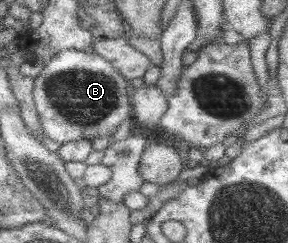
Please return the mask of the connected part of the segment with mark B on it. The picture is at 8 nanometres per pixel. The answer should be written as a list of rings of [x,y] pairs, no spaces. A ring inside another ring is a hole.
[[[64,49],[47,61],[42,73],[35,78],[34,101],[44,125],[44,132],[48,138],[61,144],[58,152],[64,161],[86,161],[86,157],[95,151],[92,149],[92,138],[112,137],[118,131],[118,127],[130,118],[133,105],[128,89],[130,80],[127,80],[110,60],[97,55],[94,51],[86,53]]]

